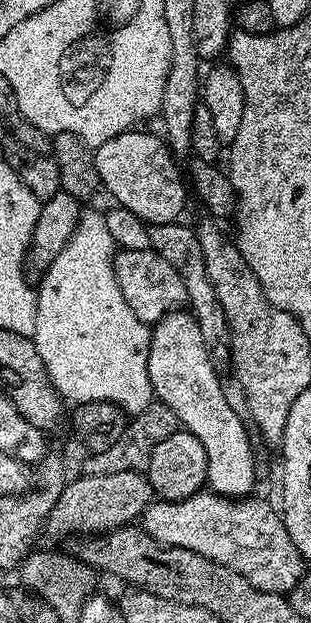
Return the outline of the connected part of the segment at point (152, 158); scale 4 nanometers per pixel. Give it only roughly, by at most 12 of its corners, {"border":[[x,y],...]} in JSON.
{"border":[[163,137],[95,149],[103,189],[147,225],[175,223],[188,186]]}

